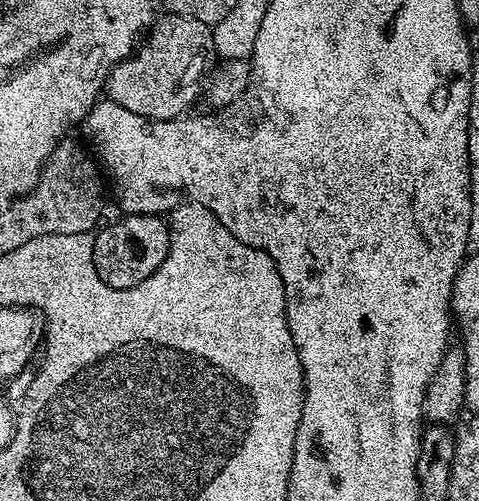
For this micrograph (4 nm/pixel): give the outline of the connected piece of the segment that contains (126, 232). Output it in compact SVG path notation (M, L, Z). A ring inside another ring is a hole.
M133 213L120 218L112 225L104 224L94 234L91 254L97 275L106 285L114 289L132 289L137 283L149 279L157 267L161 267L171 246L171 230L168 222L159 215Z

